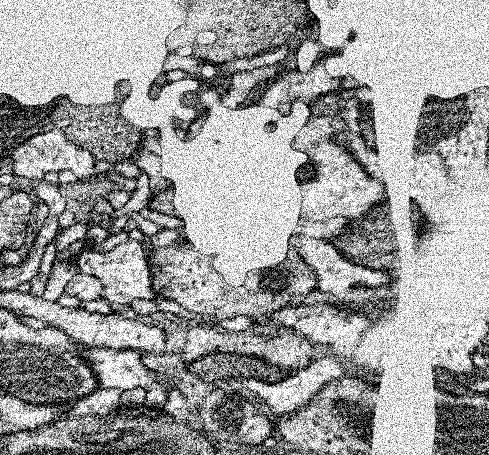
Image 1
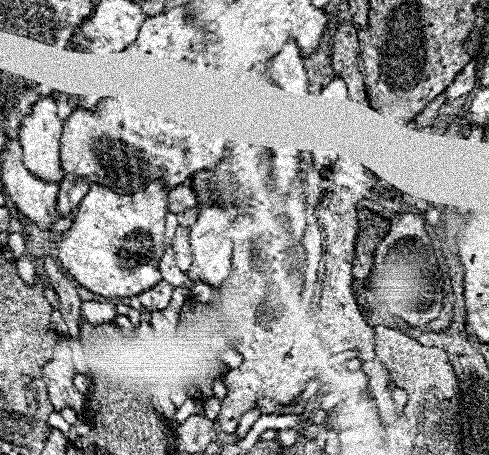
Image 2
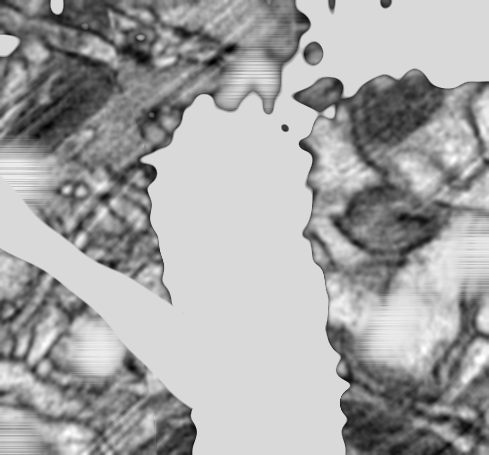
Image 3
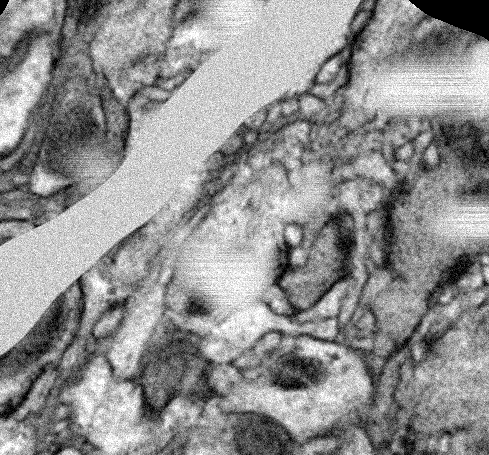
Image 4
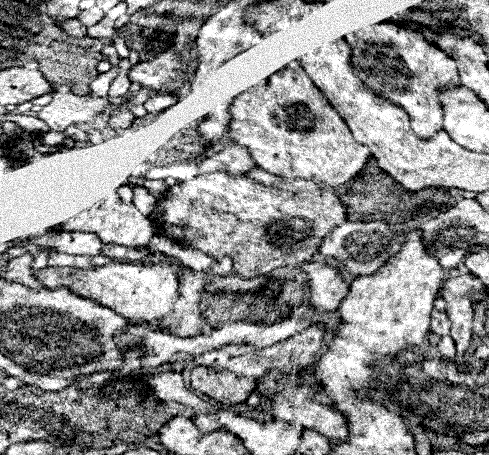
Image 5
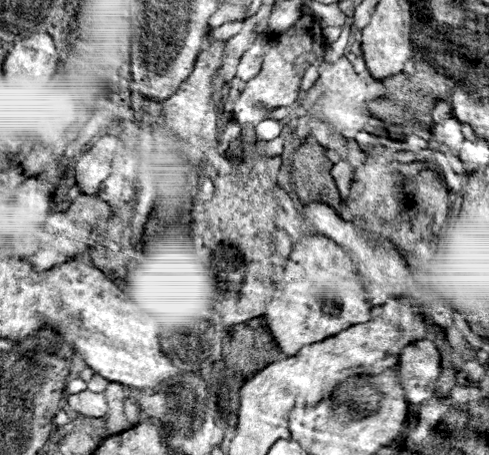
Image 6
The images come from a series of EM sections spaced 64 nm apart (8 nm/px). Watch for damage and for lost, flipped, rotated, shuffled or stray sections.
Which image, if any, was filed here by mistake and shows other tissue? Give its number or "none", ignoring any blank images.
none

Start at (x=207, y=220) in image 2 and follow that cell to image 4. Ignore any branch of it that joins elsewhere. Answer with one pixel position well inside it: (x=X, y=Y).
(x=236, y=333)

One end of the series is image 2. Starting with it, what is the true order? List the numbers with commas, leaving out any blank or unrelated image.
2, 4, 3, 1, 5, 6

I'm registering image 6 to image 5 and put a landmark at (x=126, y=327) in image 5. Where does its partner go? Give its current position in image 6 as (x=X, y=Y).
(x=166, y=88)

